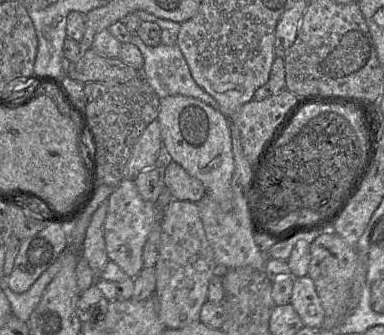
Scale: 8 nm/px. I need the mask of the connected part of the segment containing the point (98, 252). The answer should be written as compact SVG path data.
M106 200L93 213L81 249L81 257L87 260L89 267L95 274L100 273L109 261L103 233L107 208L108 202Z

